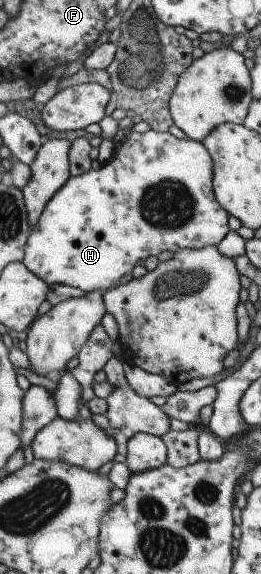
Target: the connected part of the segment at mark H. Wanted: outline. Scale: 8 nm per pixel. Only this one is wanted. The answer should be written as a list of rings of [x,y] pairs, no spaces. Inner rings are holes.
[[[150,129],[145,133],[131,131],[125,141],[120,142],[115,148],[115,154],[110,162],[106,162],[99,169],[86,171],[84,175],[71,176],[70,179],[52,196],[38,223],[32,228],[28,236],[24,251],[24,265],[36,277],[45,281],[50,287],[54,285],[70,285],[82,291],[103,291],[116,286],[123,275],[132,273],[139,261],[146,261],[148,257],[156,256],[162,251],[178,253],[183,249],[204,249],[209,245],[217,246],[230,232],[229,213],[218,203],[214,195],[212,181],[214,181],[214,165],[208,149],[202,142],[188,139],[179,139],[170,132],[158,132]]]

